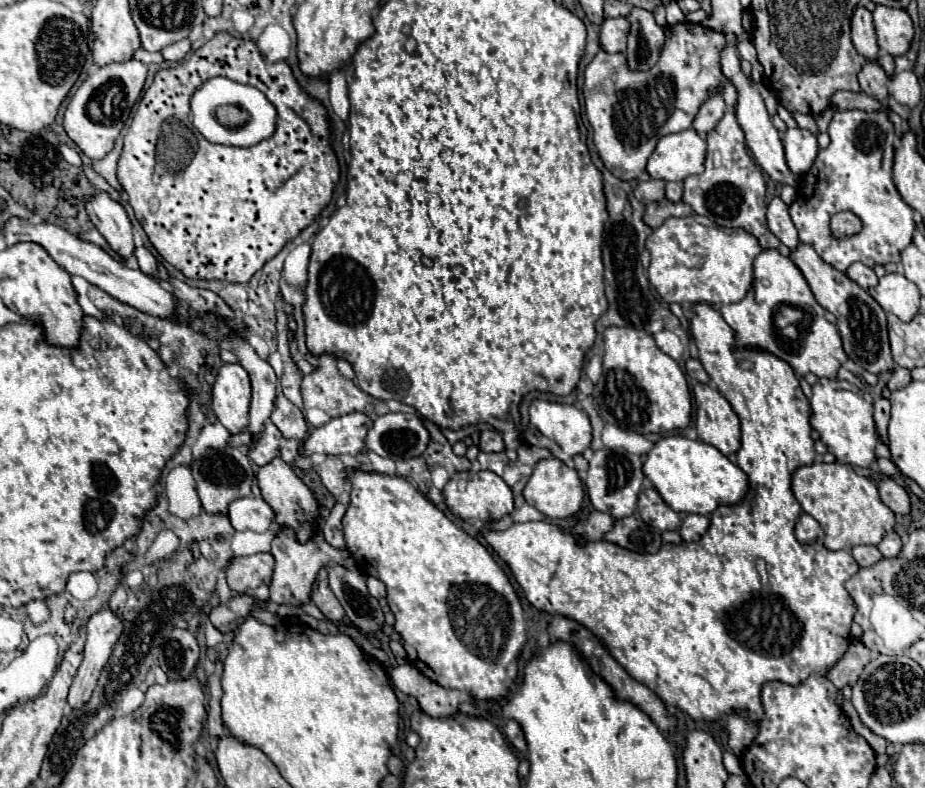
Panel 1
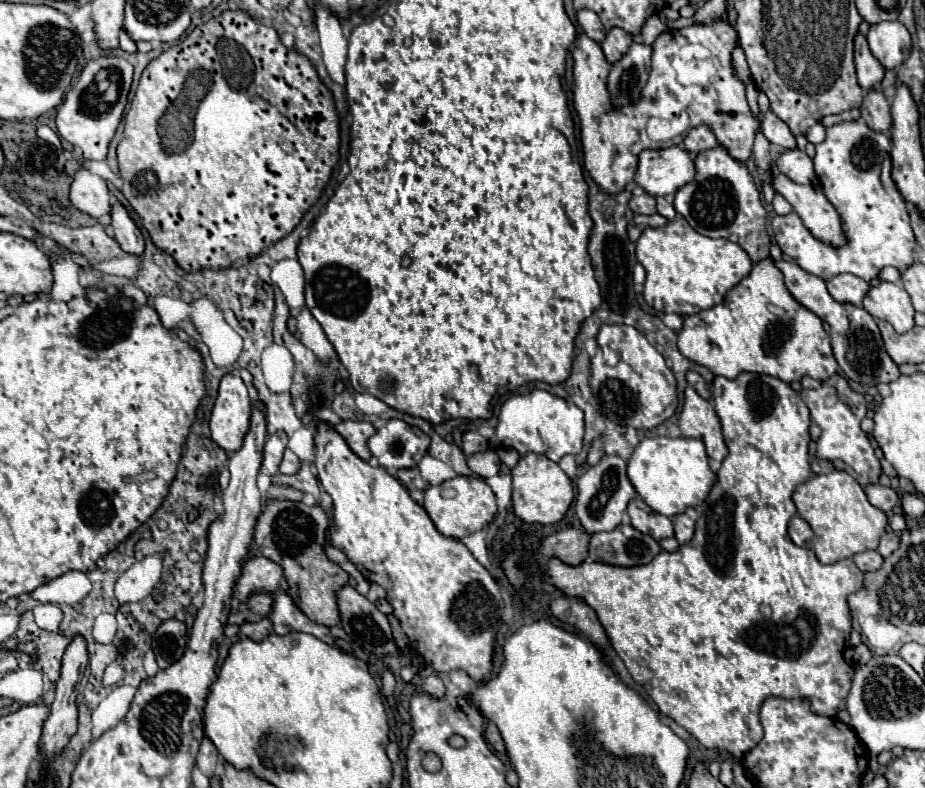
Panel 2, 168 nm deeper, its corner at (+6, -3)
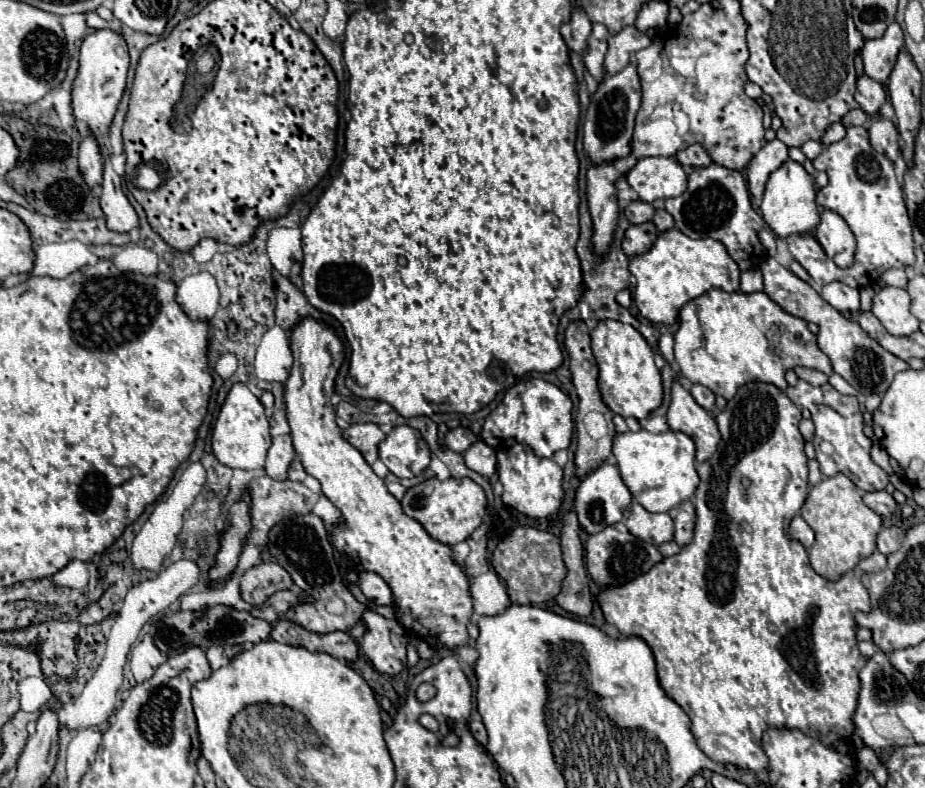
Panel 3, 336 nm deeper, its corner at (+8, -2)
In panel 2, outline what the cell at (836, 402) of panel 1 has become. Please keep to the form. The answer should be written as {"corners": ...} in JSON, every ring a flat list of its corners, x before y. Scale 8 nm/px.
{"corners":[[845,382,845,402,837,396,837,390,831,388,829,384,823,384,819,390,805,390,803,388,801,398,811,412,811,420,815,420,821,428,821,436,817,440,817,458,845,464,845,468,857,476,857,482,861,486,869,486,869,484,879,482,881,464,873,454,873,446,871,446,867,434,859,426,867,414,865,398,857,392,853,396,853,392,847,388,847,382]]}

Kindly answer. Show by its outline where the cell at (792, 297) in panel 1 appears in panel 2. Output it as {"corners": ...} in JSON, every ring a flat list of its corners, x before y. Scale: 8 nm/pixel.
{"corners":[[771,258,761,260,761,264,755,264,751,268,751,274,725,294,723,304,701,310,693,316,685,316,677,348,691,362,705,366,715,376,723,376,729,380,735,380,741,372,755,372,775,376,789,384,793,380,801,380,803,376,827,380,837,372,837,362,833,358,829,334,823,330,821,318,813,316,813,312,809,312,807,308,801,308,801,304,797,304,797,300,793,300,793,296,785,292,781,272,779,268,775,268]]}

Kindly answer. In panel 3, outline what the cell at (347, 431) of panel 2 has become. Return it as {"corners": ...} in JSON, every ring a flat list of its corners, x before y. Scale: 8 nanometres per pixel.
{"corners":[[353,423,343,431,343,437,355,449,359,449,359,453,371,465,377,459,377,445,385,439,385,433,375,423]]}

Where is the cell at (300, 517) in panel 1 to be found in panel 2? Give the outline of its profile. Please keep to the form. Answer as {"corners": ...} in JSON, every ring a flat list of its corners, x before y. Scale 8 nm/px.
{"corners":[[267,502,255,528,255,544,259,552,277,562,285,570,289,594,305,616,323,626,341,624,337,608,337,592,347,584,349,574,325,554,327,546,327,514,321,506,305,506,301,502]]}

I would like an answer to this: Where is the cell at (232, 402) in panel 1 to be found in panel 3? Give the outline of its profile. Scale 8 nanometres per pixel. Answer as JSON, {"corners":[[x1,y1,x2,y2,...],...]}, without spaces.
{"corners":[[235,383,219,411,219,417,213,427,211,445,215,457,227,465,227,467,239,467,239,469,261,469,265,465,267,449,271,447,271,435,269,435,269,421,265,415,265,409,255,393,245,383]]}

